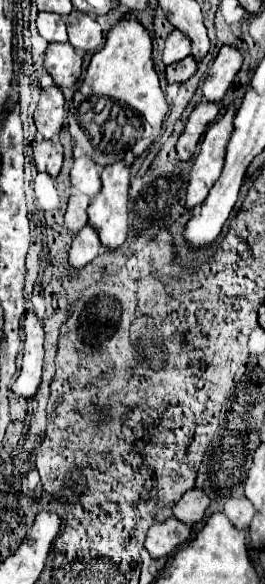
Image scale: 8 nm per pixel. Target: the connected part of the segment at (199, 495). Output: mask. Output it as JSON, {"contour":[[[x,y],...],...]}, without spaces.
{"contour":[[[190,489],[182,495],[182,499],[172,507],[174,517],[180,519],[186,525],[196,525],[202,521],[206,509],[210,505],[210,499],[200,489]]]}

